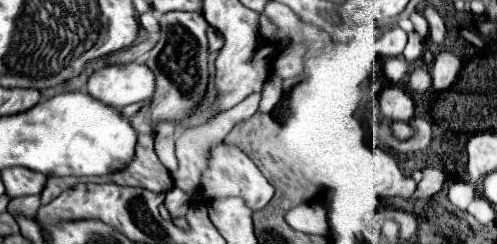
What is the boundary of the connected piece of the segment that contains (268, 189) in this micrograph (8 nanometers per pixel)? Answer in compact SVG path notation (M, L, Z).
M217 144L209 156L209 168L203 172L203 188L207 200L211 198L225 198L225 196L239 196L247 202L251 210L261 210L273 196L273 186L263 178L259 168L247 158L239 148Z

